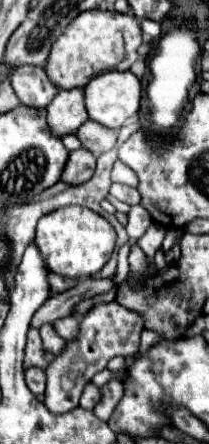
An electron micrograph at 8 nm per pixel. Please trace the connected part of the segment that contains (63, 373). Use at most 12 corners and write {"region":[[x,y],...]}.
{"region":[[95,303],[47,367],[45,405],[65,413],[109,359],[139,351],[143,315]]}

